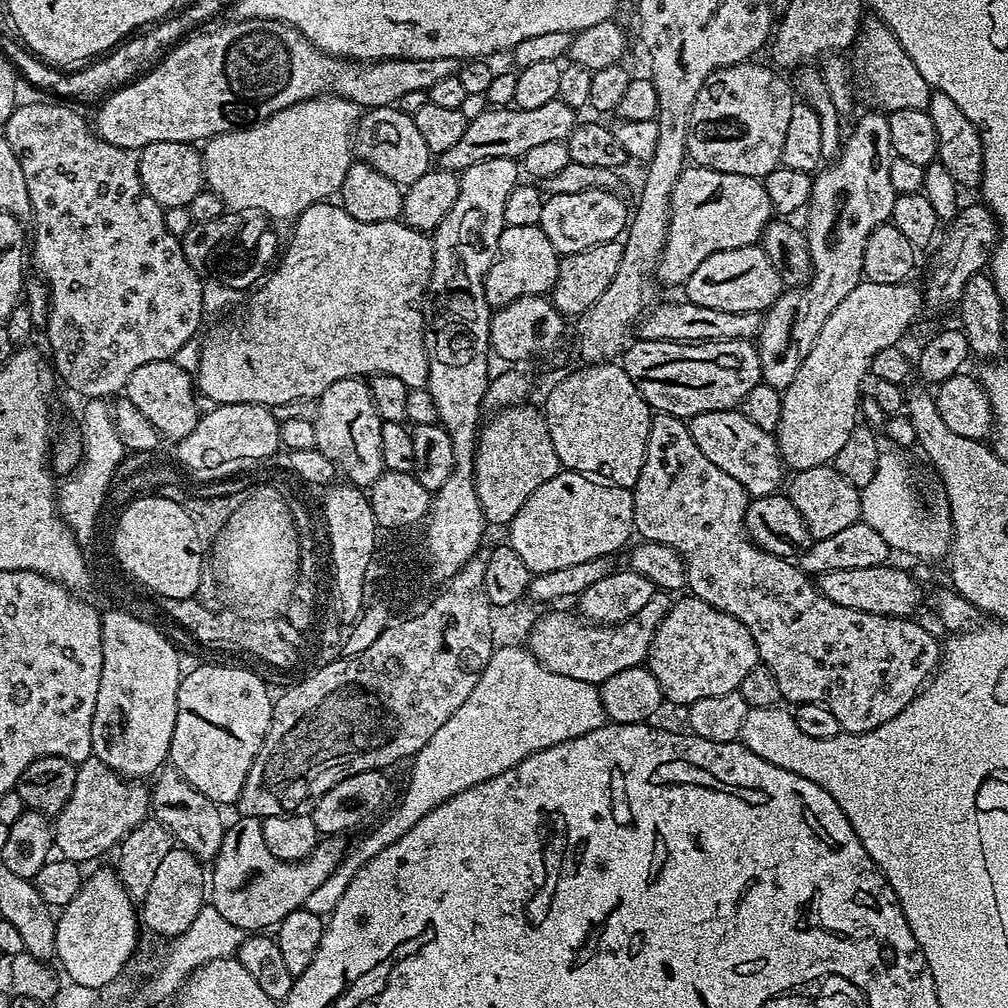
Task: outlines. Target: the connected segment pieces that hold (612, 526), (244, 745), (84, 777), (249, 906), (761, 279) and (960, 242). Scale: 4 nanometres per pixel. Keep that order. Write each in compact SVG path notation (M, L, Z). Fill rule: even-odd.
M561 470L557 476L550 478L550 482L542 482L542 486L538 486L538 490L534 490L534 494L526 498L522 510L518 510L507 532L507 543L511 544L514 550L518 550L522 562L526 562L526 566L533 574L562 570L562 566L578 566L578 562L590 562L590 558L611 556L619 553L619 548L628 539L633 539L632 494L627 488L601 482L599 479L584 475L583 472Z
M204 664L193 672L185 671L178 686L178 714L168 751L171 767L180 772L194 790L206 794L206 798L218 806L235 805L242 794L242 782L246 782L246 774L266 738L266 730L272 721L273 703L273 693L268 693L263 678L248 668Z
M87 756L76 770L74 778L74 791L70 793L70 802L62 806L62 810L54 818L54 848L65 860L85 862L84 860L96 860L103 852L111 853L119 845L130 830L134 830L143 822L150 812L150 792L143 783L135 779L121 776L106 762L102 762L97 756Z
M240 816L236 821L229 823L224 830L222 846L218 850L216 859L210 864L210 904L226 918L226 922L234 922L245 934L260 934L265 930L275 929L277 924L286 918L294 910L304 907L306 898L318 890L322 884L335 870L345 855L345 845L340 845L341 841L336 838L324 838L317 843L312 854L304 860L286 862L274 858L270 850L266 847L266 842L262 838L262 826L260 820L255 816Z
M749 246L710 254L710 258L706 258L706 262L702 262L702 266L690 274L686 285L686 300L687 303L710 306L714 310L763 314L785 288L763 249L760 246Z
M977 204L963 205L953 219L947 225L947 232L939 241L939 248L930 262L930 268L926 276L926 284L923 283L923 301L929 308L944 308L951 304L957 305L963 294L966 282L972 276L981 273L991 261L993 249L999 240L999 224L996 216L989 211L987 205Z

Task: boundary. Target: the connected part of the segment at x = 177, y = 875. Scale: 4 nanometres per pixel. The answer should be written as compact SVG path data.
M174 846L166 859L158 865L158 870L150 885L150 890L142 902L138 915L143 927L160 936L171 938L182 934L194 918L198 918L198 910L206 906L206 868L194 854L185 848Z

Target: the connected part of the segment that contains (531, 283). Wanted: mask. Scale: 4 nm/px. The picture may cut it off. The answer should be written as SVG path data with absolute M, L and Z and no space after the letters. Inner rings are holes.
M539 224L534 226L507 226L504 233L500 235L500 251L495 260L492 261L490 270L484 275L484 293L489 305L493 309L501 308L504 304L514 302L523 296L542 296L551 289L556 281L556 275L560 269L561 257L550 246L550 238L540 229Z

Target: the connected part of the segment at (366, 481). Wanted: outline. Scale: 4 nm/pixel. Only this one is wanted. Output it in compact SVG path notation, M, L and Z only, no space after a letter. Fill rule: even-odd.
M353 378L334 382L316 401L318 414L314 421L316 426L316 449L333 461L347 483L357 488L367 489L386 469L382 462L382 421L372 401L372 389L363 379Z

